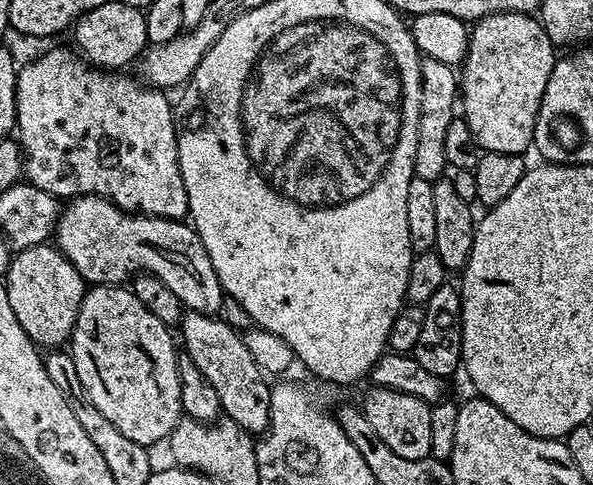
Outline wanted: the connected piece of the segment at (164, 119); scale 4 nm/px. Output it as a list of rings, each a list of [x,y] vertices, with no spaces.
[[[73,48],[70,49],[50,49],[47,51],[43,57],[38,57],[35,61],[30,61],[26,66],[19,68],[17,70],[17,79],[16,79],[16,140],[18,142],[18,148],[22,155],[22,173],[24,174],[25,180],[29,184],[36,186],[37,189],[43,189],[49,193],[53,193],[55,197],[59,199],[73,199],[79,195],[93,195],[96,197],[106,197],[108,200],[114,202],[119,209],[125,209],[127,211],[137,211],[140,213],[148,213],[151,217],[172,217],[175,219],[182,219],[187,216],[188,210],[186,207],[186,192],[184,191],[184,183],[182,182],[182,172],[178,170],[178,134],[176,132],[176,117],[174,121],[174,113],[170,110],[170,101],[165,92],[157,87],[151,87],[149,84],[143,83],[141,80],[133,81],[130,77],[125,77],[124,72],[122,71],[107,71],[102,67],[87,67],[85,69],[82,66],[84,64],[83,58],[79,56]]]

